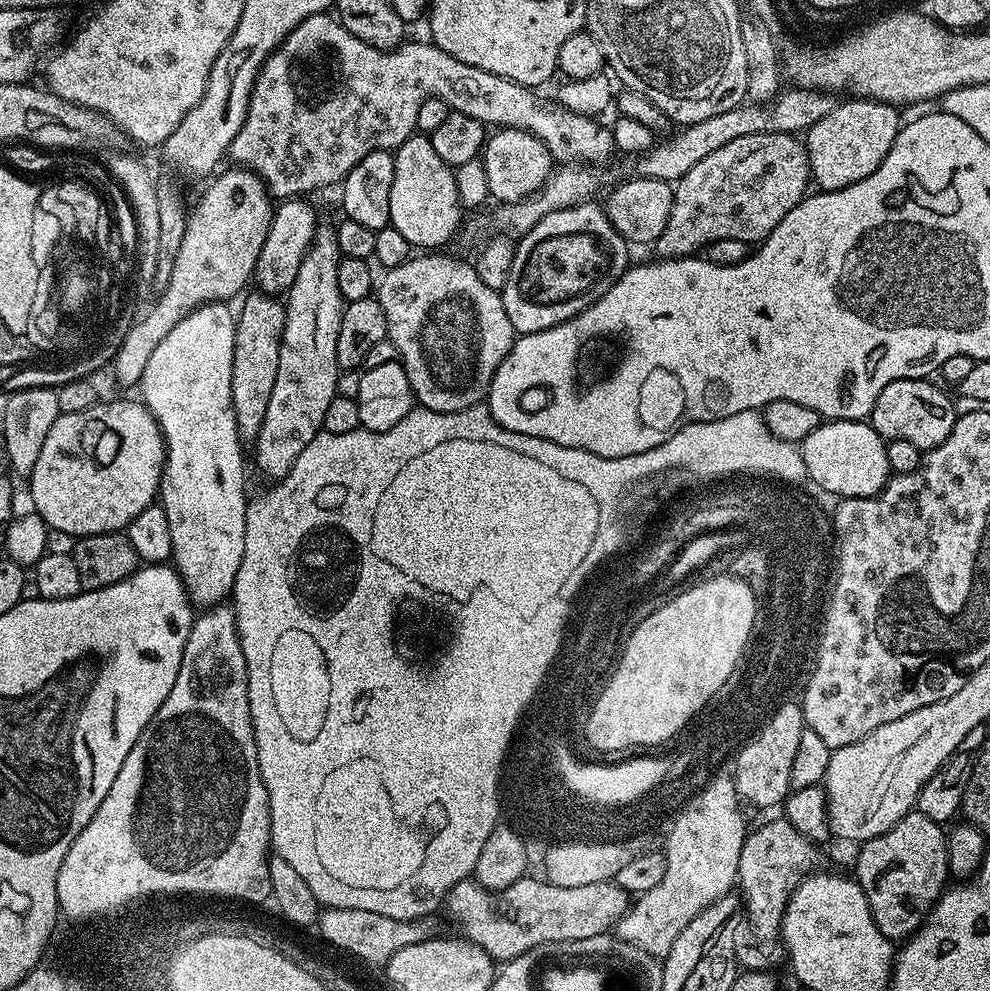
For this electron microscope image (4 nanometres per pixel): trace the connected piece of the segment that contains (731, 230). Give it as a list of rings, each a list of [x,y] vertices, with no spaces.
[[[786,132],[746,134],[746,138],[726,142],[714,154],[706,154],[698,166],[675,181],[670,218],[666,230],[656,239],[655,255],[683,260],[695,257],[719,239],[752,236],[763,242],[810,188],[808,149],[796,140]]]

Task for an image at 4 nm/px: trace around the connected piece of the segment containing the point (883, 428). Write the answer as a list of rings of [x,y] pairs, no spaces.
[[[928,378],[890,382],[890,386],[886,386],[886,390],[882,390],[874,402],[870,417],[872,429],[884,437],[885,441],[910,442],[921,450],[936,448],[946,442],[957,418],[956,405],[953,397],[948,397],[939,383],[936,385],[932,382]]]

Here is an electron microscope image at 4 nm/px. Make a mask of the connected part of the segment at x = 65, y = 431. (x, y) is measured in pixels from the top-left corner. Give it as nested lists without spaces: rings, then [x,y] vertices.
[[[139,399],[136,400],[112,400],[109,404],[98,402],[90,410],[81,412],[65,412],[50,426],[50,434],[46,434],[46,443],[42,445],[42,454],[38,454],[38,462],[34,462],[34,470],[30,477],[32,483],[32,500],[36,503],[35,511],[43,518],[49,528],[64,530],[67,534],[79,538],[90,534],[102,534],[103,532],[118,532],[127,529],[128,523],[142,510],[146,510],[157,499],[160,490],[160,477],[164,474],[164,453],[152,450],[144,436],[144,412],[148,409]]]

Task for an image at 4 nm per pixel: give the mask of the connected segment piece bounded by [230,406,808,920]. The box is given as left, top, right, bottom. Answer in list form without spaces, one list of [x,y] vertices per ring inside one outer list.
[[[416,406],[416,407],[413,407],[413,410],[412,410],[412,412],[411,412],[411,413],[410,413],[410,414],[406,414],[406,418],[402,418],[402,422],[398,422],[398,426],[394,426],[394,427],[393,427],[393,428],[391,428],[391,429],[390,429],[390,430],[386,430],[386,431],[385,431],[385,432],[366,432],[366,431],[363,431],[363,430],[357,430],[357,431],[354,431],[354,432],[351,432],[351,433],[350,433],[350,434],[330,434],[330,433],[329,433],[329,432],[325,432],[325,431],[323,431],[323,430],[321,430],[321,431],[319,431],[319,432],[317,432],[317,433],[316,433],[316,436],[315,436],[315,438],[314,438],[314,439],[312,439],[312,440],[311,440],[311,442],[310,442],[310,443],[308,443],[308,445],[307,445],[307,446],[306,446],[306,450],[302,450],[302,454],[298,454],[298,458],[297,458],[297,459],[296,459],[296,461],[295,461],[295,462],[294,462],[294,464],[293,464],[293,465],[292,465],[292,466],[290,466],[290,470],[289,470],[289,471],[288,471],[288,473],[287,473],[287,474],[286,474],[286,475],[285,475],[285,476],[281,476],[281,477],[279,477],[279,480],[278,480],[278,484],[280,484],[280,489],[278,489],[278,490],[277,490],[277,492],[276,492],[276,493],[274,493],[274,494],[273,494],[273,496],[271,496],[271,494],[270,494],[270,493],[268,493],[268,492],[264,492],[264,493],[262,493],[262,494],[261,494],[261,496],[260,496],[260,497],[258,497],[258,498],[257,498],[257,500],[254,500],[254,498],[252,498],[252,499],[249,499],[249,500],[248,500],[248,509],[247,509],[247,510],[246,510],[246,550],[245,550],[245,551],[244,551],[244,553],[243,553],[243,554],[242,554],[242,566],[238,566],[238,574],[237,574],[237,575],[236,575],[236,581],[235,581],[235,582],[234,582],[234,586],[233,586],[233,587],[232,587],[232,595],[231,595],[231,597],[230,597],[230,600],[231,600],[231,603],[232,603],[232,604],[233,604],[233,605],[234,605],[234,607],[235,607],[235,610],[236,610],[236,628],[237,628],[237,629],[238,629],[238,630],[239,630],[239,632],[240,632],[240,645],[241,645],[241,646],[242,646],[242,654],[243,654],[243,655],[244,655],[244,657],[245,657],[245,658],[246,658],[246,670],[247,670],[247,671],[248,671],[248,701],[249,701],[249,702],[250,702],[250,718],[251,718],[251,719],[252,719],[252,725],[253,725],[253,726],[254,726],[254,742],[255,742],[255,743],[256,743],[256,749],[257,749],[257,750],[258,750],[258,770],[259,770],[259,771],[260,771],[260,777],[261,777],[261,778],[262,778],[262,782],[263,782],[263,783],[264,783],[264,785],[265,785],[265,786],[266,786],[266,790],[267,790],[267,791],[268,791],[268,805],[269,805],[269,806],[270,806],[270,818],[271,818],[271,819],[272,819],[272,842],[271,842],[271,843],[272,843],[272,844],[273,844],[273,845],[274,845],[274,846],[278,846],[278,847],[279,847],[279,853],[280,853],[280,855],[281,855],[281,858],[282,858],[282,860],[285,860],[285,861],[286,861],[286,862],[290,862],[290,867],[291,867],[291,868],[292,868],[292,869],[294,869],[294,870],[295,870],[295,872],[297,872],[297,873],[298,873],[298,875],[299,875],[299,876],[300,876],[300,877],[301,877],[301,878],[302,878],[302,879],[303,879],[303,880],[304,880],[304,881],[305,881],[305,882],[306,882],[306,886],[310,886],[310,890],[314,890],[314,898],[315,898],[315,899],[316,899],[316,901],[317,901],[317,902],[319,902],[319,904],[323,904],[323,905],[324,905],[324,907],[325,907],[325,908],[349,908],[349,909],[350,909],[350,910],[370,910],[370,911],[371,911],[371,912],[373,912],[373,913],[374,913],[374,914],[386,914],[386,918],[398,918],[398,919],[399,919],[399,920],[418,920],[418,919],[421,919],[421,918],[428,918],[428,917],[431,917],[431,916],[432,916],[432,915],[433,915],[433,914],[432,914],[432,913],[431,913],[431,912],[432,912],[432,911],[434,911],[434,910],[435,910],[435,908],[436,908],[436,907],[438,907],[438,906],[439,906],[439,904],[440,904],[440,907],[441,907],[441,905],[443,905],[443,904],[444,904],[444,903],[445,903],[445,901],[447,901],[447,899],[448,899],[448,894],[449,894],[449,892],[451,892],[451,891],[452,891],[452,888],[453,888],[453,886],[454,886],[454,885],[456,885],[456,884],[457,884],[457,883],[458,883],[458,882],[462,882],[462,881],[463,881],[463,880],[466,880],[466,879],[469,879],[469,877],[471,877],[471,876],[472,876],[472,875],[473,875],[473,873],[475,873],[475,871],[476,871],[476,863],[477,863],[477,862],[478,862],[478,854],[482,854],[482,846],[486,846],[486,838],[490,838],[490,834],[491,834],[491,833],[492,833],[492,831],[494,831],[494,824],[495,824],[495,820],[494,820],[494,817],[495,817],[495,815],[496,815],[496,813],[497,813],[497,812],[499,812],[499,810],[497,810],[497,808],[496,808],[496,773],[497,773],[497,767],[498,767],[498,766],[499,766],[499,765],[500,765],[500,758],[501,758],[501,752],[504,752],[504,746],[505,746],[505,741],[506,741],[506,740],[508,740],[508,735],[509,735],[509,731],[510,731],[510,729],[512,729],[512,725],[513,725],[513,723],[514,723],[514,722],[515,722],[515,721],[516,721],[516,718],[517,718],[517,713],[520,713],[520,709],[522,709],[522,707],[524,707],[524,703],[525,703],[525,700],[528,700],[528,697],[530,697],[530,696],[531,696],[531,695],[532,695],[532,690],[533,690],[533,688],[535,688],[535,687],[536,687],[536,683],[537,683],[537,680],[540,680],[540,675],[541,675],[541,672],[544,672],[544,668],[545,668],[545,665],[546,665],[546,664],[548,664],[548,661],[550,661],[550,659],[551,659],[551,658],[552,658],[552,654],[553,654],[553,652],[554,652],[554,651],[555,651],[555,650],[556,650],[556,644],[557,644],[557,641],[558,641],[558,640],[559,640],[559,638],[560,638],[560,629],[561,629],[561,624],[562,624],[562,623],[563,623],[563,622],[564,622],[564,616],[565,616],[565,613],[566,613],[566,612],[567,612],[567,610],[568,610],[568,603],[569,603],[569,599],[570,599],[570,597],[571,597],[571,596],[572,596],[572,594],[573,594],[573,592],[574,592],[574,591],[575,591],[575,590],[576,590],[576,588],[577,588],[577,585],[578,585],[578,584],[580,584],[580,579],[582,579],[582,577],[584,577],[584,574],[585,574],[585,573],[586,573],[586,572],[588,572],[588,570],[589,570],[589,568],[592,568],[592,566],[593,566],[593,564],[596,564],[596,562],[597,562],[597,561],[601,561],[601,560],[603,560],[603,559],[609,559],[609,556],[610,556],[610,555],[611,555],[611,554],[612,554],[612,551],[613,551],[613,549],[614,549],[614,547],[615,547],[615,543],[617,543],[617,542],[618,542],[618,538],[617,538],[617,536],[616,536],[616,531],[615,531],[615,530],[614,530],[614,524],[615,524],[615,523],[616,523],[616,522],[617,522],[617,520],[618,520],[618,518],[619,518],[619,514],[620,514],[620,507],[621,507],[621,504],[622,504],[622,502],[623,502],[623,500],[624,500],[624,498],[625,498],[625,496],[626,496],[626,495],[627,495],[627,493],[628,493],[628,492],[629,492],[629,491],[630,491],[630,490],[631,490],[631,488],[632,488],[632,487],[633,487],[633,486],[634,486],[634,482],[636,482],[636,481],[638,481],[638,479],[640,479],[640,476],[646,476],[646,475],[648,475],[648,472],[653,472],[653,470],[655,470],[655,469],[662,469],[662,468],[665,468],[665,466],[667,466],[667,465],[674,465],[674,464],[691,464],[691,465],[693,465],[693,466],[695,466],[695,467],[700,467],[700,472],[702,472],[702,473],[703,473],[703,472],[714,472],[714,473],[716,473],[716,472],[726,472],[726,471],[732,471],[732,470],[733,470],[733,469],[738,469],[738,468],[763,468],[763,469],[764,469],[764,470],[765,470],[765,471],[768,471],[768,472],[770,472],[770,473],[772,473],[772,475],[773,475],[773,478],[774,478],[774,480],[775,480],[775,481],[781,481],[781,482],[796,482],[796,481],[792,481],[792,480],[800,480],[800,479],[801,479],[801,480],[802,480],[802,481],[803,481],[803,480],[804,480],[804,479],[805,479],[805,477],[807,477],[807,475],[808,475],[808,471],[807,471],[807,470],[806,470],[806,462],[805,462],[805,461],[804,461],[804,453],[803,453],[803,451],[801,451],[801,449],[800,449],[800,448],[799,448],[799,447],[797,447],[797,445],[795,445],[795,444],[790,444],[790,443],[788,443],[788,442],[786,442],[786,441],[785,441],[785,440],[782,440],[782,439],[776,439],[776,438],[774,438],[774,436],[773,436],[773,435],[772,435],[772,434],[770,434],[770,430],[769,430],[769,429],[768,429],[768,427],[767,427],[767,426],[766,426],[766,422],[765,422],[765,421],[764,421],[764,417],[763,417],[763,415],[761,415],[761,413],[760,413],[760,412],[759,412],[759,411],[756,411],[756,410],[753,410],[753,411],[750,411],[750,412],[743,412],[743,413],[742,413],[742,414],[730,414],[730,418],[718,418],[718,419],[717,419],[717,420],[715,420],[715,421],[714,421],[714,422],[698,422],[698,421],[697,421],[697,420],[693,420],[693,421],[691,421],[691,422],[685,422],[685,423],[683,423],[683,424],[681,424],[681,425],[680,425],[680,428],[679,428],[679,429],[678,429],[678,431],[677,431],[677,432],[675,432],[675,433],[674,433],[674,435],[672,435],[672,436],[671,436],[671,437],[670,437],[670,438],[666,438],[666,442],[662,442],[662,446],[654,446],[654,447],[653,447],[653,448],[651,448],[651,449],[650,449],[650,450],[646,450],[646,451],[645,451],[645,452],[643,452],[643,453],[642,453],[642,454],[638,454],[638,455],[637,455],[637,456],[626,456],[626,457],[616,457],[616,458],[612,458],[612,457],[602,457],[602,456],[599,456],[599,455],[598,455],[598,454],[590,454],[590,453],[589,453],[589,452],[587,452],[587,451],[586,451],[586,450],[578,450],[578,449],[577,449],[577,448],[572,448],[572,449],[570,449],[570,450],[569,450],[569,451],[568,451],[568,452],[562,452],[562,450],[554,450],[554,454],[552,454],[552,452],[548,452],[548,454],[542,454],[542,460],[540,460],[540,462],[538,462],[538,454],[536,454],[536,456],[532,456],[532,448],[530,448],[530,446],[532,446],[532,444],[534,444],[534,442],[536,442],[536,438],[534,438],[534,437],[533,437],[533,436],[528,436],[528,437],[526,437],[526,438],[514,438],[514,440],[513,440],[513,436],[514,436],[514,434],[513,434],[513,432],[511,432],[511,431],[510,431],[510,430],[506,430],[506,429],[505,429],[505,428],[503,428],[503,426],[502,426],[502,425],[500,425],[500,424],[497,424],[497,422],[496,422],[496,420],[495,420],[495,419],[494,419],[494,418],[493,418],[493,416],[492,416],[492,415],[491,415],[491,414],[489,414],[489,413],[488,413],[488,409],[487,409],[487,407],[484,407],[484,406],[477,406],[477,407],[475,407],[475,408],[467,408],[467,409],[466,409],[466,410],[462,410],[462,411],[461,411],[461,412],[435,412],[435,411],[434,411],[434,410],[430,410],[430,409],[429,409],[429,408],[425,408],[425,407],[423,407],[423,406]]]

